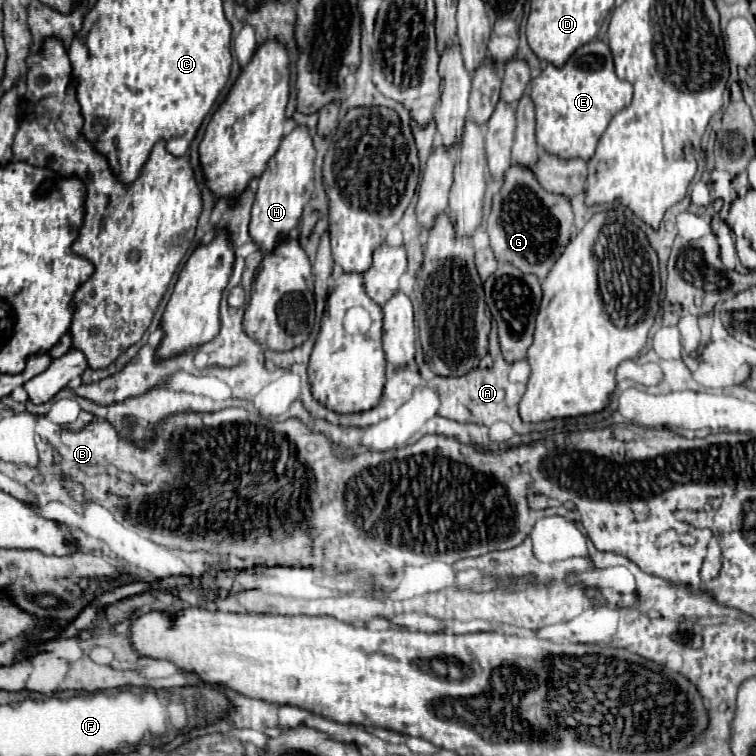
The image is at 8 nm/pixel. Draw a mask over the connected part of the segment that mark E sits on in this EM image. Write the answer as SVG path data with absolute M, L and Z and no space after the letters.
M590 41L578 47L564 67L546 65L544 71L532 79L530 97L536 105L538 145L562 159L580 157L588 161L610 119L630 105L632 93L632 85L616 77L612 51L604 41Z

